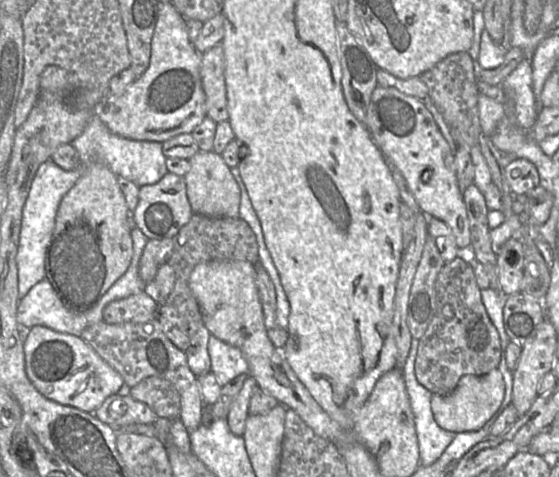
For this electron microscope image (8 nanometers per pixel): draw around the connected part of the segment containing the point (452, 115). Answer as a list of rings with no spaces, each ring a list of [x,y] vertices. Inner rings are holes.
[[[456,52],[446,56],[424,72],[420,78],[428,88],[429,97],[448,125],[456,147],[465,148],[470,153],[474,166],[474,184],[484,194],[493,181],[480,148],[480,136],[483,132],[478,107],[477,71],[476,62],[469,52]]]

